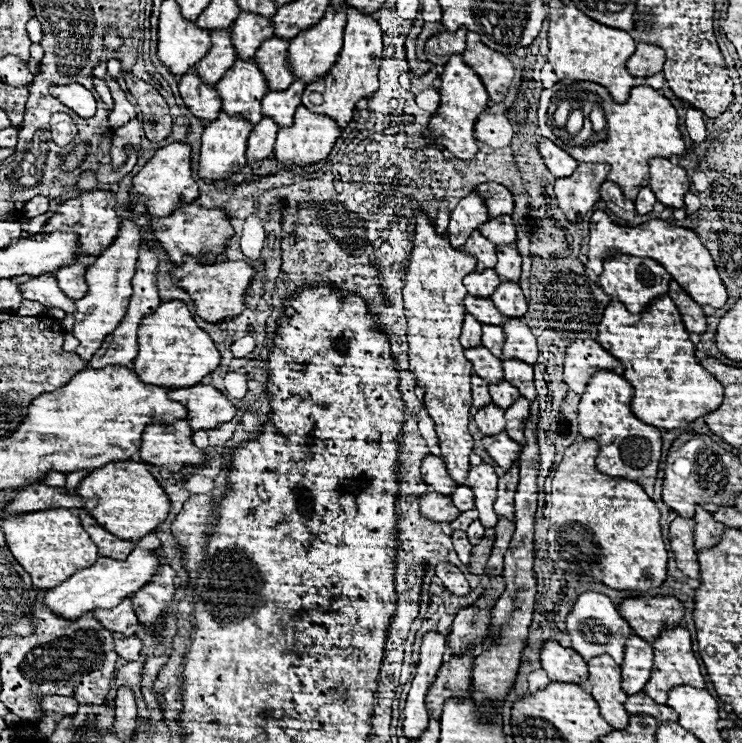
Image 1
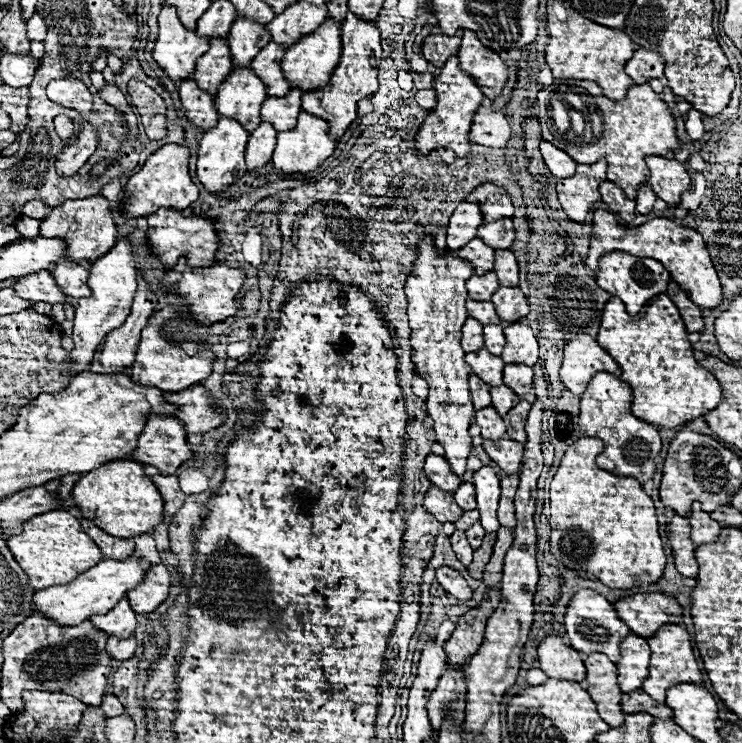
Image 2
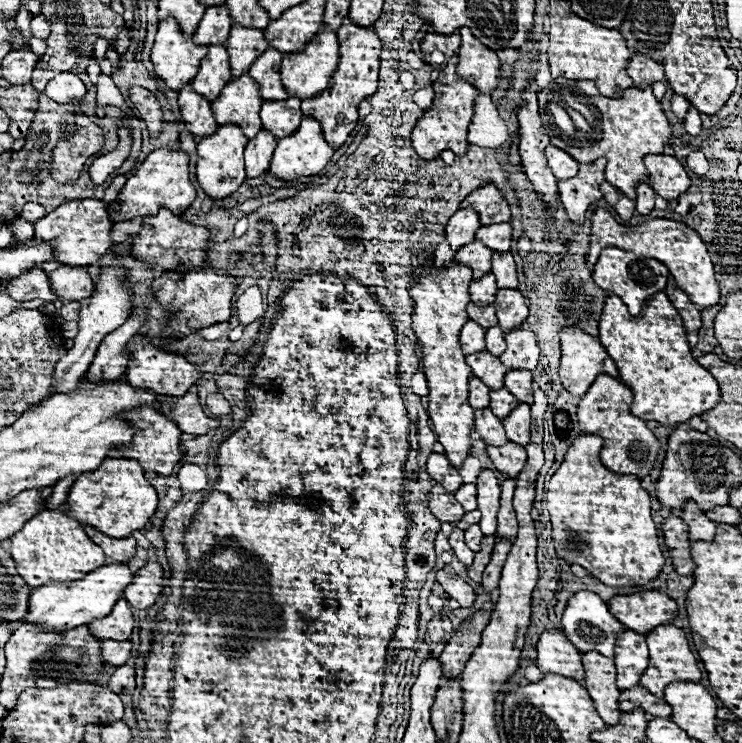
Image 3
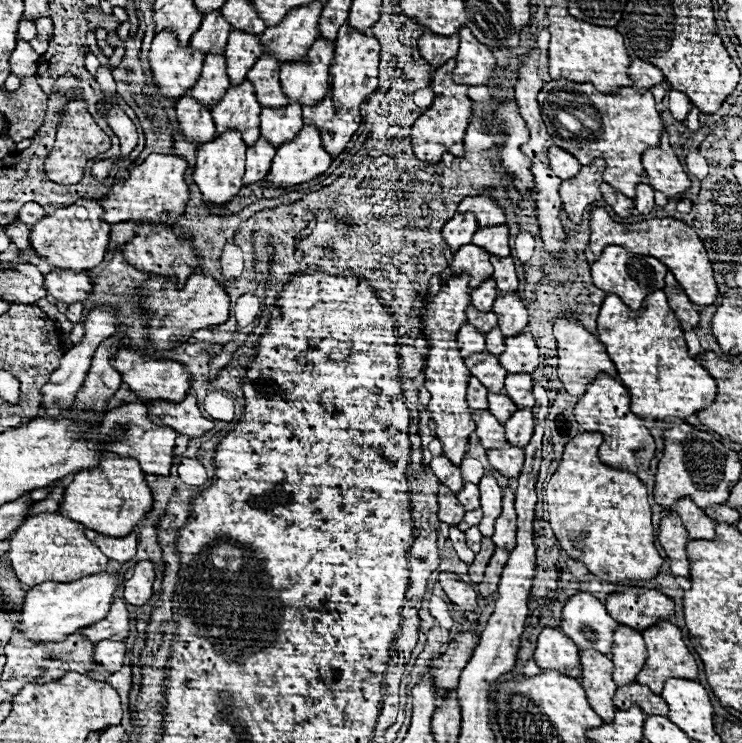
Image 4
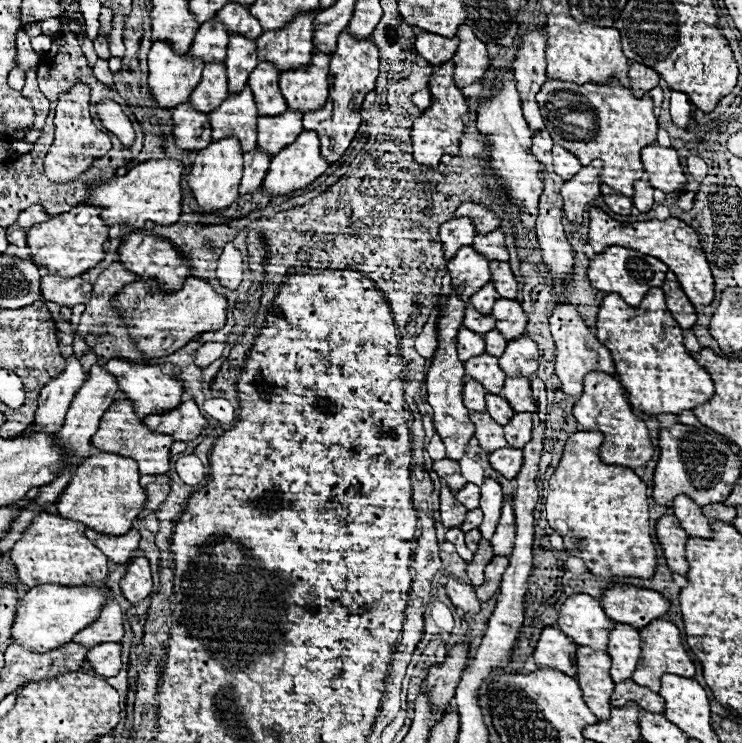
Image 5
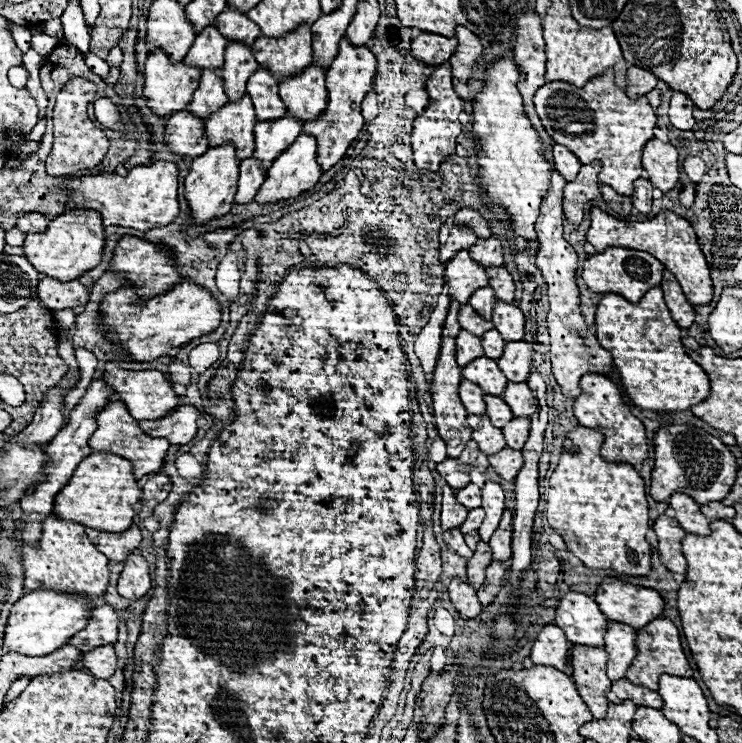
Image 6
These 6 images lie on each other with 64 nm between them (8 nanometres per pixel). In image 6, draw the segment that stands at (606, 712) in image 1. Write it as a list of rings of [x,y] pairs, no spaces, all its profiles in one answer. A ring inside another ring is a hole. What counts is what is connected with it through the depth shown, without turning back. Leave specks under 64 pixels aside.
[[[578,644],[570,652],[574,674],[572,680],[578,688],[578,694],[586,702],[594,718],[604,718],[608,700],[606,690],[610,690],[610,680],[606,676],[608,654],[602,648],[580,648]]]

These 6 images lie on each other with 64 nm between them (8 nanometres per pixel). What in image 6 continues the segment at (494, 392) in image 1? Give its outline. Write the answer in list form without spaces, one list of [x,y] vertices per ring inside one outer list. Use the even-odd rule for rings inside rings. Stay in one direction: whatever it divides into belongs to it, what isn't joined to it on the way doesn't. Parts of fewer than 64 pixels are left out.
[[[484,394],[484,402],[486,402],[486,416],[490,416],[492,424],[496,424],[498,428],[502,428],[514,418],[508,404],[504,404],[504,400],[500,400],[498,396]]]

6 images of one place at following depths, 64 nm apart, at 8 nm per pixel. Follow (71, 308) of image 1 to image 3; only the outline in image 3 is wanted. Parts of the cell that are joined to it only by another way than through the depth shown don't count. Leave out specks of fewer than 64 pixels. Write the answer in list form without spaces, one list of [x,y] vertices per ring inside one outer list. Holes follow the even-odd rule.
[[[32,268],[32,272],[24,272],[24,276],[16,276],[16,280],[2,280],[4,292],[12,296],[14,300],[28,302],[28,300],[44,300],[44,302],[56,302],[56,294],[52,292],[48,284],[48,276],[40,268]]]

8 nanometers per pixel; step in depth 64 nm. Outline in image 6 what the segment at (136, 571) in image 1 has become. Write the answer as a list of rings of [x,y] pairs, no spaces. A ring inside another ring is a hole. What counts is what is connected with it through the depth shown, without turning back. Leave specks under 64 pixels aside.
[[[32,590],[24,594],[10,612],[4,630],[4,652],[20,652],[24,656],[46,656],[62,648],[76,632],[88,624],[88,612],[96,604],[86,604],[70,594],[60,594],[54,590]]]

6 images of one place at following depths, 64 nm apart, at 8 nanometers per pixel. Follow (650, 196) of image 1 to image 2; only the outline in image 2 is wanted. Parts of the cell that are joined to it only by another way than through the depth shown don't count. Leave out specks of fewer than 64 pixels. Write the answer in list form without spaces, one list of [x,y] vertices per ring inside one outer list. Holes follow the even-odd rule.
[[[646,184],[638,188],[638,198],[636,198],[636,212],[638,214],[648,214],[652,210],[652,204],[656,200],[656,194],[652,192],[652,188],[648,188]]]

